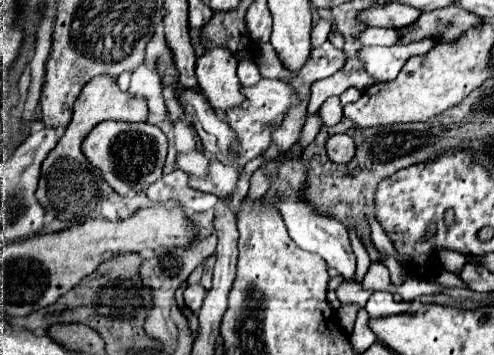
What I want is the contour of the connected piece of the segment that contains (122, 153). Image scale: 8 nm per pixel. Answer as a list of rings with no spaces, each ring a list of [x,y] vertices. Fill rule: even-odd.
[[[109,120],[97,124],[81,144],[83,156],[89,164],[99,170],[103,180],[121,196],[131,190],[141,192],[149,184],[161,178],[161,170],[167,156],[167,138],[165,134],[147,122],[121,122]]]

